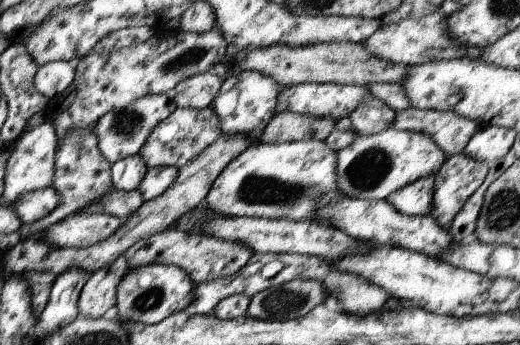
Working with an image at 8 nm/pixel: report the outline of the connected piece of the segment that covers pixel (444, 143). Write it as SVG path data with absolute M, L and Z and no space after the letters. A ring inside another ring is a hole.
M406 108L396 112L391 126L400 131L429 135L448 158L464 151L481 124L451 111Z

